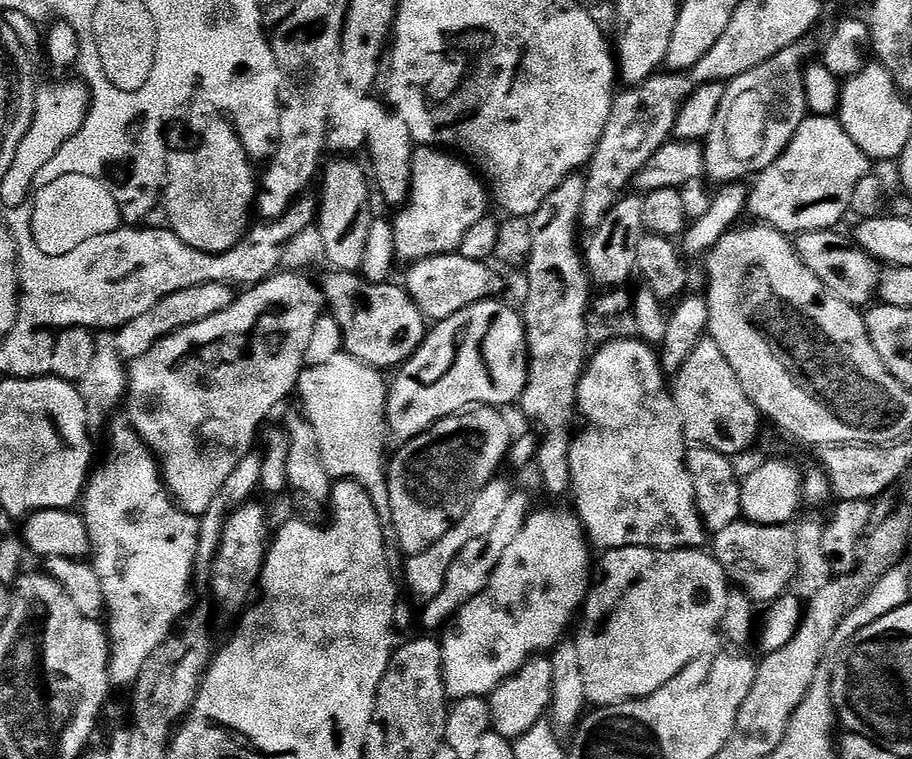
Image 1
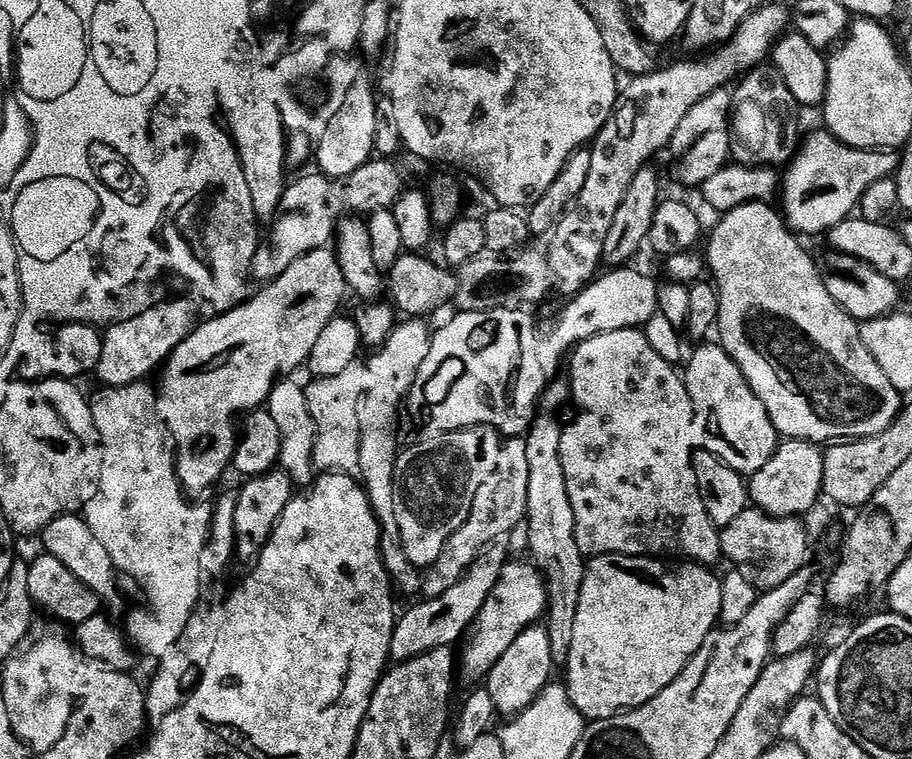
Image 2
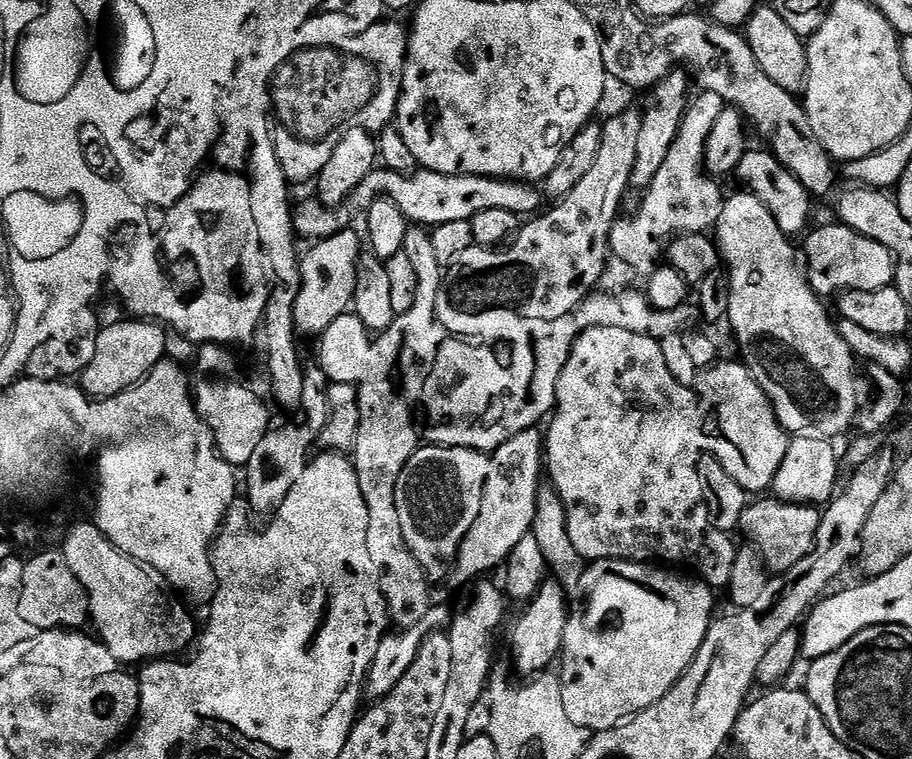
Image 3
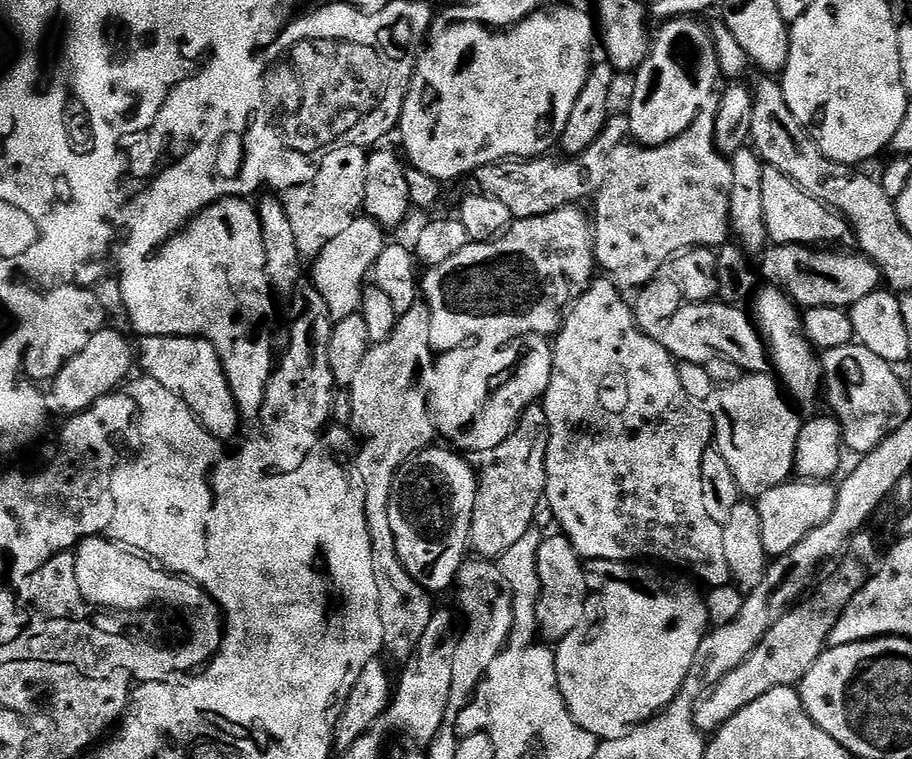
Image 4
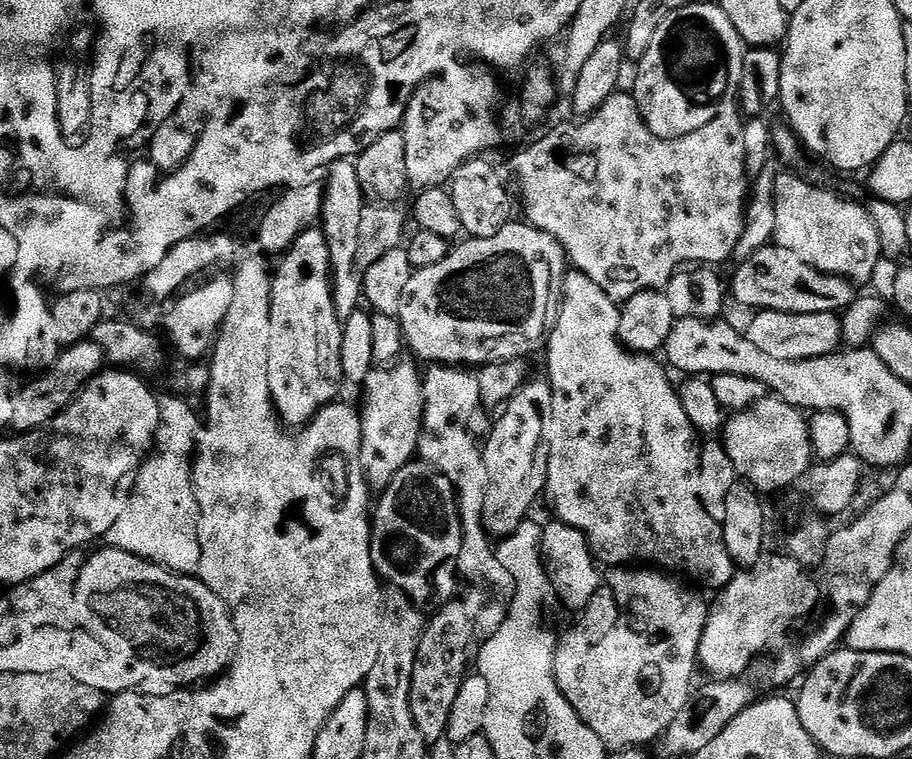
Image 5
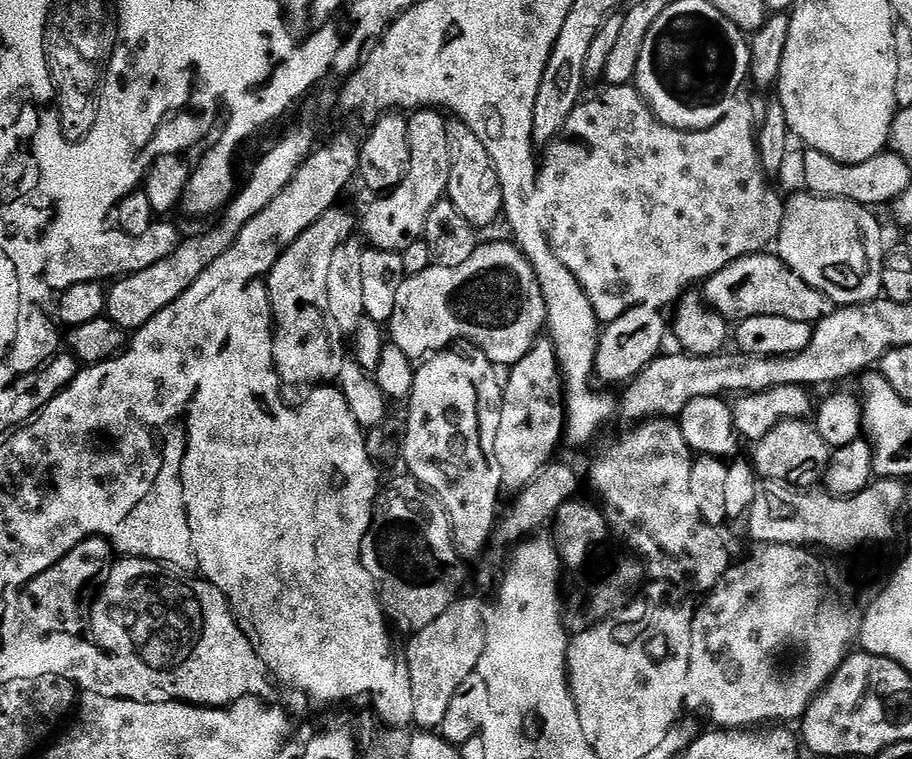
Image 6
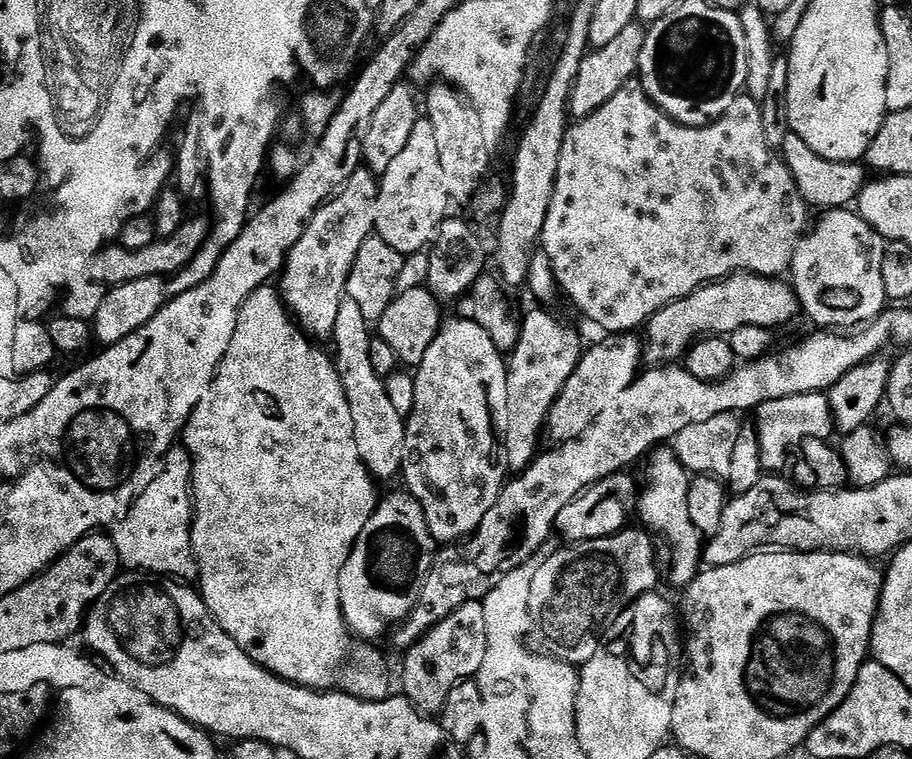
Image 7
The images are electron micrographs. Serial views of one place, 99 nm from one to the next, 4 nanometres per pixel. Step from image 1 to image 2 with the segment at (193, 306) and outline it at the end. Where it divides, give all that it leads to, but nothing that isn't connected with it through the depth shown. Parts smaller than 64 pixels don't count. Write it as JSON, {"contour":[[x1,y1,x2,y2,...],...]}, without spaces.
{"contour":[[168,300,158,302,150,310,138,314,138,318,130,318,126,322,107,325,102,339,102,358,98,362,95,375,109,388,126,386,149,379,148,375,167,360,168,355,192,335,197,327,196,312,184,300]]}

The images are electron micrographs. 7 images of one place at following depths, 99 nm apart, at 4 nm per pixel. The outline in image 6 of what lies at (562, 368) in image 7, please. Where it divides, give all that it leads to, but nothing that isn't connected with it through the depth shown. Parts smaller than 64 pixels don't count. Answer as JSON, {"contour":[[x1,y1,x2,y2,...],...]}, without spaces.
{"contour":[[537,339,536,345,517,364,511,365,512,372,502,384,500,421,496,424,496,437,490,440,490,452,494,457,495,467,500,470,500,482,509,493,515,494,524,489,542,469,550,463,556,447,562,444,564,434,564,385,560,378,560,363,556,360,556,351,551,339]]}

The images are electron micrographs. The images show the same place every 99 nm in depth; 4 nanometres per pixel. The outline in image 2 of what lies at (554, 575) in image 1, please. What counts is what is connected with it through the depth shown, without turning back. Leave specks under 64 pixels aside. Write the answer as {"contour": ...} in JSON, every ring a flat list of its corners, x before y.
{"contour":[[531,562,525,564,505,563,500,572,500,580,486,598,485,605,477,614,463,641,464,653,459,653,458,668,465,672,472,682,480,682,488,672,506,654,506,649,514,643,514,638,522,634,522,630,539,625,545,619,548,610,548,587,539,568]]}

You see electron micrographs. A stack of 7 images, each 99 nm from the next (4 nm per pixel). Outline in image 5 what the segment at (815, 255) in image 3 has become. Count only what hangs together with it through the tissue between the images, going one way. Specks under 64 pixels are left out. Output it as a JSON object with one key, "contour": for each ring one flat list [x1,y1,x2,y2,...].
{"contour":[[779,246,759,248,753,256,741,259,730,280,730,296,744,308,761,312,789,312,790,314,843,313,851,306,858,292,851,280,819,272,802,262,794,250]]}

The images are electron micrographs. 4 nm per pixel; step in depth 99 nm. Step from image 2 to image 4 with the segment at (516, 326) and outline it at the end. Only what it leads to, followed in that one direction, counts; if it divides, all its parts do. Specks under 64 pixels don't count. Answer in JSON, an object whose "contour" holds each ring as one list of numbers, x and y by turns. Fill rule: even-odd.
{"contour":[[705,302,703,304,685,303,668,320,662,333,662,343,677,361,705,365,717,354,719,359,728,360,733,369,744,374,768,372,770,361,768,353,756,331,755,323,740,308,728,304],[513,336,501,348,476,347,480,346,465,346,435,357,434,367,426,380,428,414,437,433,441,437,444,435,449,445,465,453,487,454,506,442,527,408,543,401,552,377,553,345,542,336]]}

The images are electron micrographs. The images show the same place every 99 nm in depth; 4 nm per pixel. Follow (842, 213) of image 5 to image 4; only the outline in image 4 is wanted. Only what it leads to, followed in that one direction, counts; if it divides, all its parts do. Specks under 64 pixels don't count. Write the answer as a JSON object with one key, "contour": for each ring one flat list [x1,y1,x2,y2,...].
{"contour":[[765,167,762,174,762,210,765,221,773,225,784,224,782,240,785,244,840,246,850,236,850,225,840,213,833,212,813,196,803,192,793,180,782,174,782,170]]}

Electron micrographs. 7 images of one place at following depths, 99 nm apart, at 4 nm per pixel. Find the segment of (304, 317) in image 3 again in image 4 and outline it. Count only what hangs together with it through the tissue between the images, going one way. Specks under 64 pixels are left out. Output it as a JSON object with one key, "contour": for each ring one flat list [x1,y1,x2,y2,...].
{"contour":[[357,218,350,222,346,234,338,238,323,241,322,249,316,256,316,265,312,268,312,280,316,283,316,292,324,299,327,315,333,321,354,316,360,310,360,298,366,287,373,266,378,262,378,254,386,246,385,229,372,220]]}

